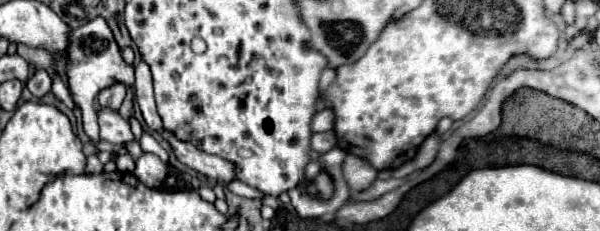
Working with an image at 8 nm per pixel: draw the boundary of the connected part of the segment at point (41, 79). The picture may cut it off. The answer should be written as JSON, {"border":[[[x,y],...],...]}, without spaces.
{"border":[[[37,70],[37,72],[29,78],[27,88],[31,90],[33,96],[39,96],[39,98],[41,98],[43,94],[47,94],[47,92],[51,90],[51,76],[49,76],[45,70]]]}

